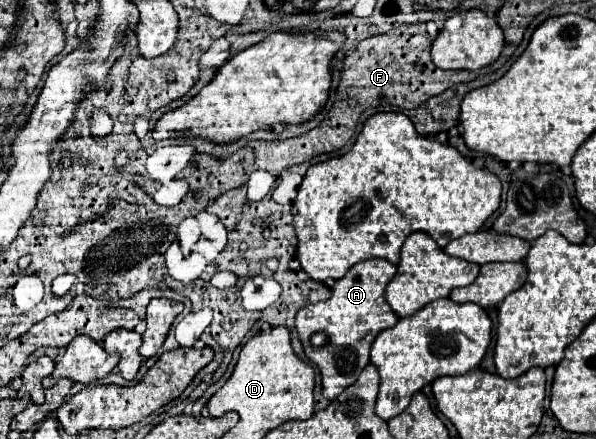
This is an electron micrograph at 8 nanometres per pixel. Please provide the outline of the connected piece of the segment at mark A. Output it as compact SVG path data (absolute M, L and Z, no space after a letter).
M369 258L357 262L347 274L333 284L329 300L303 306L295 316L295 328L303 344L305 356L319 368L323 378L323 396L333 400L347 386L351 386L359 372L369 364L369 348L375 336L397 324L397 314L385 302L383 292L387 282L395 276L397 266L385 258Z

